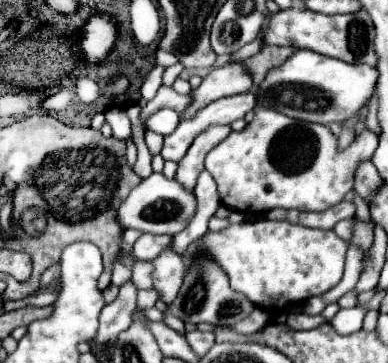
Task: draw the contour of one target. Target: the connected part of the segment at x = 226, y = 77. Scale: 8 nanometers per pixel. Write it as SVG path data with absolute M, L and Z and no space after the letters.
M226 63L224 67L212 69L204 81L200 83L198 89L190 91L190 105L184 109L182 119L192 119L200 107L210 105L210 101L228 97L228 95L238 95L238 93L246 93L252 87L252 79L246 73L246 69L242 69L240 63Z

